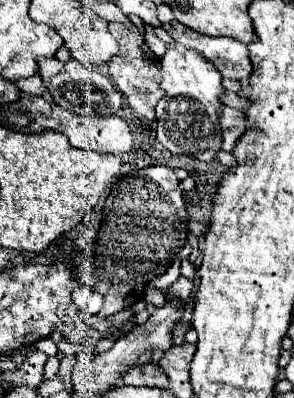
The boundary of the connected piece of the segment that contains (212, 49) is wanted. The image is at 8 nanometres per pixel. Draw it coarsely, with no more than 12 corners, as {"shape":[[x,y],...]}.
{"shape":[[178,21],[172,39],[198,51],[222,77],[248,79],[250,51],[230,37],[208,37]]}

